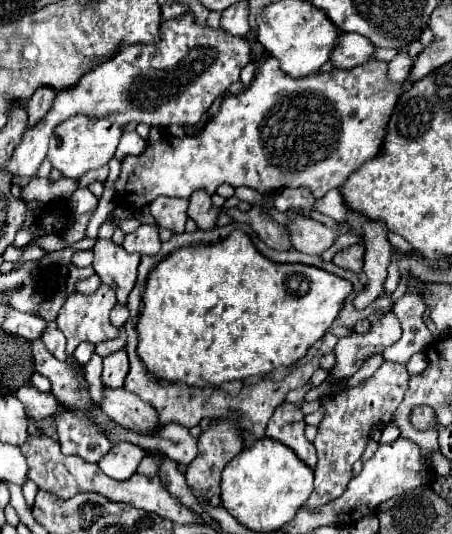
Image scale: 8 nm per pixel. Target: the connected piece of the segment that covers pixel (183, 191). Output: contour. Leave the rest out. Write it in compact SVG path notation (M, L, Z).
M268 58L258 70L256 70L256 76L252 80L252 84L242 92L242 94L228 94L224 96L224 102L222 102L222 108L218 112L218 116L214 116L204 128L200 134L196 136L186 136L186 138L174 138L174 136L166 136L162 138L158 144L148 144L146 150L140 154L140 156L126 156L124 162L122 162L122 172L120 172L120 178L116 180L116 192L120 196L120 200L128 202L130 206L134 208L140 208L140 206L146 206L150 204L154 198L158 196L176 196L176 198L190 198L190 194L194 190L206 190L208 194L214 194L216 188L220 184L230 184L230 186L248 186L248 188L254 188L258 190L260 194L262 192L274 192L278 188L286 188L286 186L292 186L292 188L298 188L298 186L306 186L312 190L312 194L316 198L322 198L328 190L332 188L342 188L344 182L348 180L348 176L358 170L364 162L372 160L378 150L380 150L380 144L384 140L384 134L386 134L386 124L390 120L390 114L394 110L394 104L396 104L396 98L398 94L402 92L402 84L392 84L388 82L386 78L386 62L380 62L380 60L372 60L364 66L358 66L358 68L352 68L352 70L332 70L332 72L318 72L318 74L312 74L312 76L306 76L306 78L290 78L288 74L284 74L280 70L280 64L276 58Z

